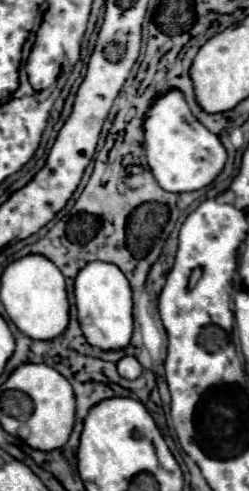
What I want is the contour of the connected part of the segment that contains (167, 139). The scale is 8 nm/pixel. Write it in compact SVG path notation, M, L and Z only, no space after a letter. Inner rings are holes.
M171 90L159 98L149 110L143 124L145 130L145 152L151 172L159 186L167 192L195 192L211 184L225 166L227 152L221 140L209 132L189 110L179 90Z

